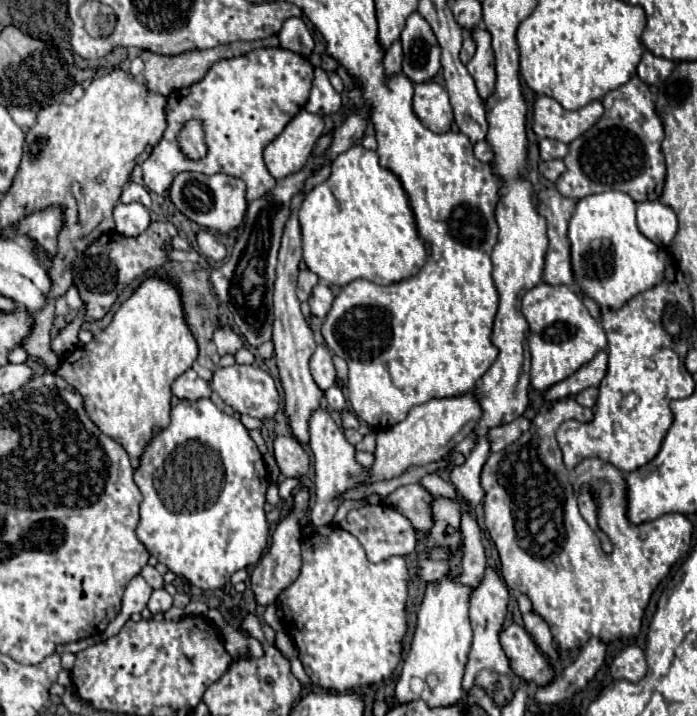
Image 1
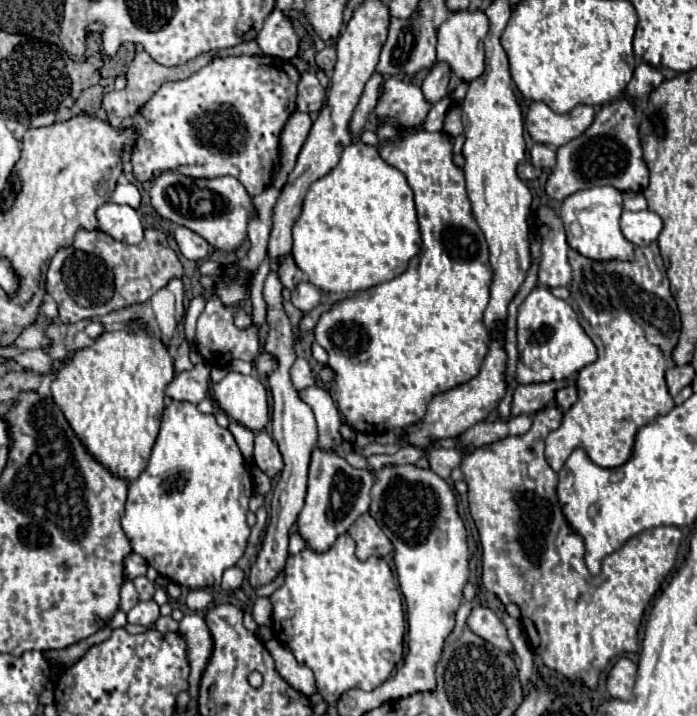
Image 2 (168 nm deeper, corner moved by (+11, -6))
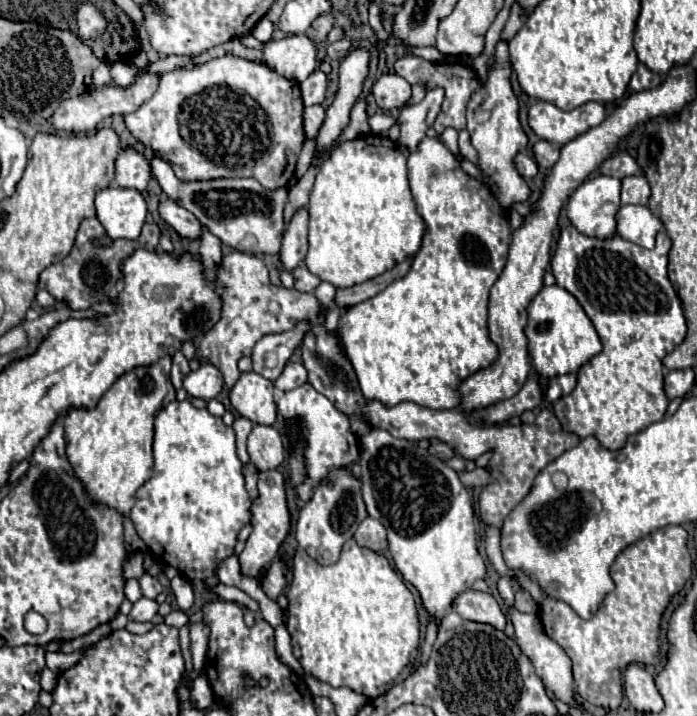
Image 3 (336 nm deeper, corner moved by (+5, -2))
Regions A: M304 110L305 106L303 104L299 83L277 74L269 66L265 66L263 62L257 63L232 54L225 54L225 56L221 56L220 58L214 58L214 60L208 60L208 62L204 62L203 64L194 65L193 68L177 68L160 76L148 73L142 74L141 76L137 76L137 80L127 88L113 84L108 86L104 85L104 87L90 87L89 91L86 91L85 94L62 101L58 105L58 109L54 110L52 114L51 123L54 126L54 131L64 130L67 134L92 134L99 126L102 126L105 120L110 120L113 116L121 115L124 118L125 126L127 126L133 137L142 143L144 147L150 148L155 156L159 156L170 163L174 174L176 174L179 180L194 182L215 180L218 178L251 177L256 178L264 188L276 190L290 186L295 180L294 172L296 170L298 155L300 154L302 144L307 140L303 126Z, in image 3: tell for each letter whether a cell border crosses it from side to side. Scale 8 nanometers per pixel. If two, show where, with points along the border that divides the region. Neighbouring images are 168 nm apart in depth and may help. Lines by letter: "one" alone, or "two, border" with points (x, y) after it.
A: two, border (160, 76), (152, 95), (134, 111), (122, 115)

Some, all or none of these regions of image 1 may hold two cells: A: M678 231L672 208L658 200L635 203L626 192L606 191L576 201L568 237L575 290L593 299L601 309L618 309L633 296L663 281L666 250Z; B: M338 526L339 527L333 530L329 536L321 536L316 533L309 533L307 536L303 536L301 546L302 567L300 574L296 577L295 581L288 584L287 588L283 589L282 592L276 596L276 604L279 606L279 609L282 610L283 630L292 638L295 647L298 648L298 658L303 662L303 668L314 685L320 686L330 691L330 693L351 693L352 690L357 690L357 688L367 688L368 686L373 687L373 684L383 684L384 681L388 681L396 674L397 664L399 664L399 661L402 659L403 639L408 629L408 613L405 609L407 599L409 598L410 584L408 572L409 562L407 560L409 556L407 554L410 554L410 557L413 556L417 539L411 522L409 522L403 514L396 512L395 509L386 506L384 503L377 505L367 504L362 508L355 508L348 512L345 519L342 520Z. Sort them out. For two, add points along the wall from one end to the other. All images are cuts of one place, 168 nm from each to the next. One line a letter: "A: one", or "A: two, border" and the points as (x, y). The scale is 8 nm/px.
A: two, border (636, 203), (635, 221), (638, 229), (647, 238), (665, 250)
B: two, border (339, 527), (346, 529), (358, 541), (371, 561), (376, 562), (390, 555), (406, 558)

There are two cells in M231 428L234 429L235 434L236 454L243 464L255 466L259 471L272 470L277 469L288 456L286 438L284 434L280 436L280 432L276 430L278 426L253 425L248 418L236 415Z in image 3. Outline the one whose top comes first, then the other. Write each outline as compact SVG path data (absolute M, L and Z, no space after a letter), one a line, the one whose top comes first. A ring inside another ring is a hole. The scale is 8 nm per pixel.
M236 415L231 428L234 429L235 434L236 454L243 464L249 464L250 457L247 451L247 439L253 428L253 424L248 418Z
M253 425L248 435L247 451L250 457L249 465L259 471L277 469L288 456L288 446L284 434L276 430L278 426Z

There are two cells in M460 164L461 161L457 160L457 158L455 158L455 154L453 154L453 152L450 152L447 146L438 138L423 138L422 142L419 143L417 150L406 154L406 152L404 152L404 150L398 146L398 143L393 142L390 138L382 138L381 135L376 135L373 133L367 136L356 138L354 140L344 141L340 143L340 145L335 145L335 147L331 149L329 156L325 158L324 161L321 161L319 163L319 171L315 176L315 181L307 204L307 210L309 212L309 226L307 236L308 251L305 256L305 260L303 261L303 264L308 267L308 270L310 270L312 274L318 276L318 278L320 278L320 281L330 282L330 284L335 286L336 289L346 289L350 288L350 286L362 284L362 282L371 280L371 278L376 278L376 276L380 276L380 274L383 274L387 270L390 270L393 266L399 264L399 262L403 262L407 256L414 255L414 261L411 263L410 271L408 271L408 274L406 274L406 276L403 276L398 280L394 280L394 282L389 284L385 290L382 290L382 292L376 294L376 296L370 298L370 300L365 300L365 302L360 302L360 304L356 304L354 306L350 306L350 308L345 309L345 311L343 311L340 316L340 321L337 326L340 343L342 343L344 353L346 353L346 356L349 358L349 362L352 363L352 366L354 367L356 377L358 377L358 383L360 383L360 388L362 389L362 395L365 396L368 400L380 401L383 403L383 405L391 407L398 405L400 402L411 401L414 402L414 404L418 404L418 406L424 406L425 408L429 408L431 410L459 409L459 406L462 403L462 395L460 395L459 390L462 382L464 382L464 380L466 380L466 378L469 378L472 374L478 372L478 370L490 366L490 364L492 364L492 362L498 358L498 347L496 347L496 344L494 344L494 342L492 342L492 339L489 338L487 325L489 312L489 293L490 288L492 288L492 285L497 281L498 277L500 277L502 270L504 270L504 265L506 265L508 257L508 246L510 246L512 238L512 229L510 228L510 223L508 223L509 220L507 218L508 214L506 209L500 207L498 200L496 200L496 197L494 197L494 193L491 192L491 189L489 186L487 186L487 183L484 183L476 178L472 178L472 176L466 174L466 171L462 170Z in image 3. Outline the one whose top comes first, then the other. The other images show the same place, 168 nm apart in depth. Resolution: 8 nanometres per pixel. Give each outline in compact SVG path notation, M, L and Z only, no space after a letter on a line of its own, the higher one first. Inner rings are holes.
M373 133L344 141L331 149L329 156L319 163L307 210L308 251L303 264L320 281L330 282L336 289L362 284L403 262L407 256L416 255L426 232L409 186L406 152L390 138Z
M423 138L419 143L417 150L411 151L407 154L407 166L408 166L408 178L409 186L414 197L416 204L416 210L424 224L426 224L426 232L422 237L422 244L418 250L418 253L414 255L414 261L411 263L410 271L406 276L398 280L394 280L387 286L385 290L382 290L379 294L376 294L370 300L360 302L350 308L345 309L341 313L340 321L337 326L339 332L340 343L342 343L344 353L349 358L349 362L352 363L356 377L358 377L358 383L362 389L362 395L371 401L380 401L386 406L396 406L400 402L411 401L418 406L424 406L431 410L455 410L459 409L462 403L462 395L460 395L460 386L466 378L469 378L472 374L478 372L487 366L490 366L496 358L498 358L498 347L489 338L489 331L487 325L488 312L489 312L489 293L492 285L497 281L504 265L506 265L508 257L508 246L510 246L512 238L512 229L510 223L508 223L507 211L505 208L500 207L498 200L494 197L494 193L491 192L487 183L484 183L476 178L472 178L466 171L462 170L460 166L461 161L455 158L455 154L450 152L447 146L442 143L438 138Z

